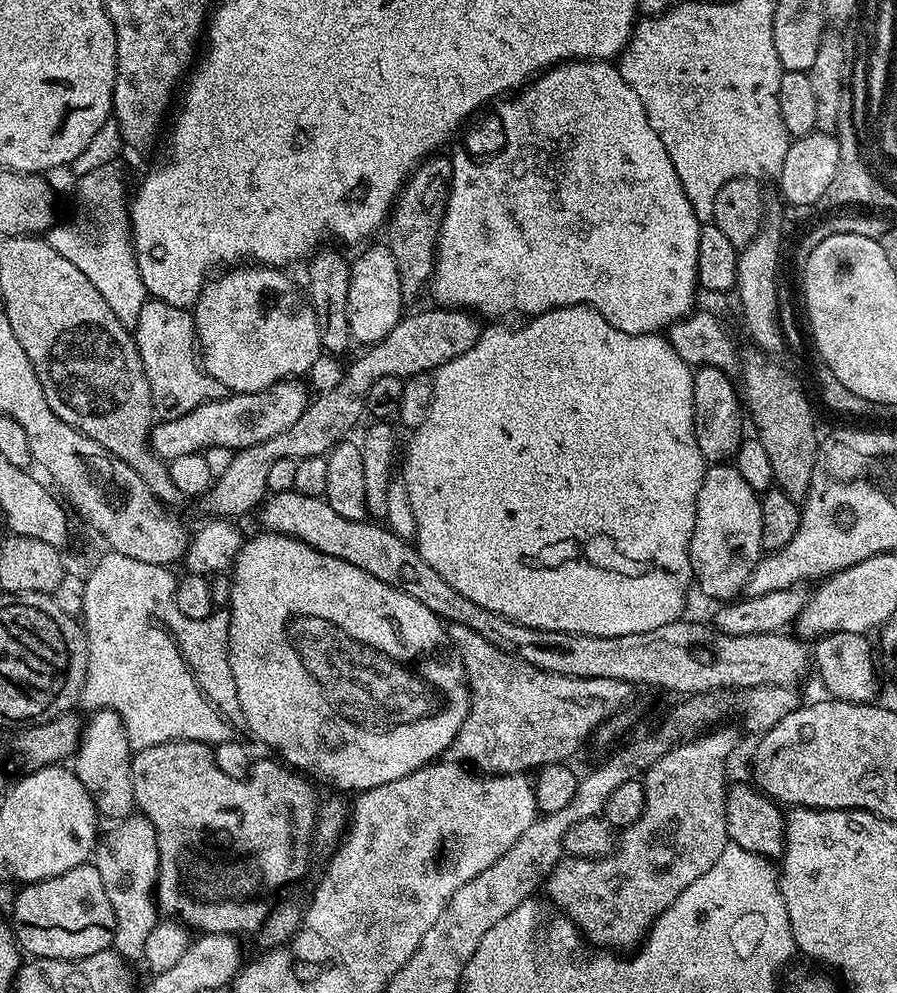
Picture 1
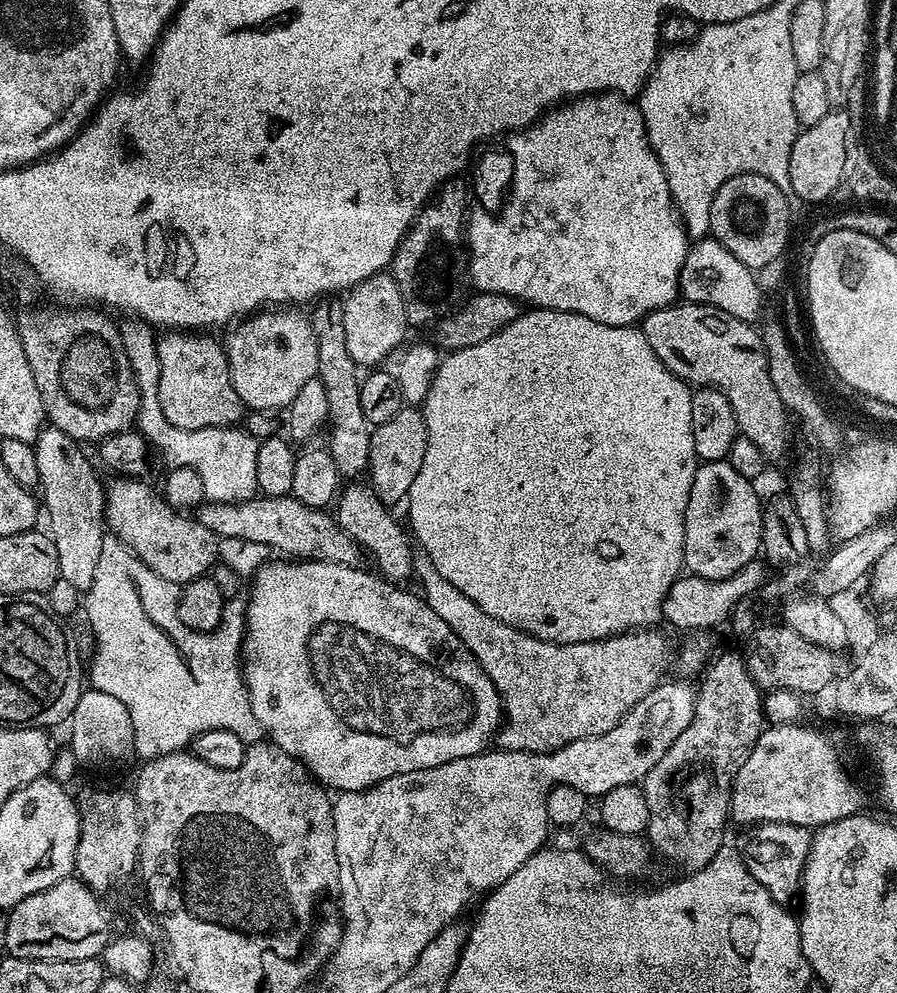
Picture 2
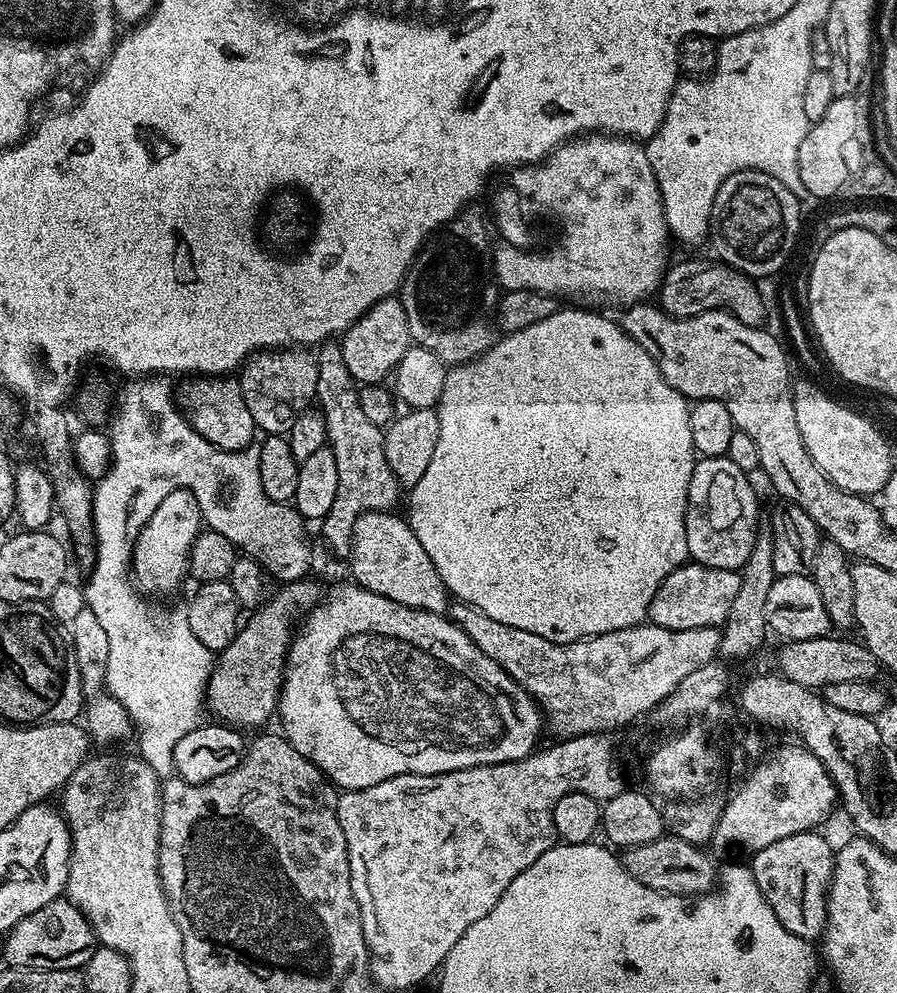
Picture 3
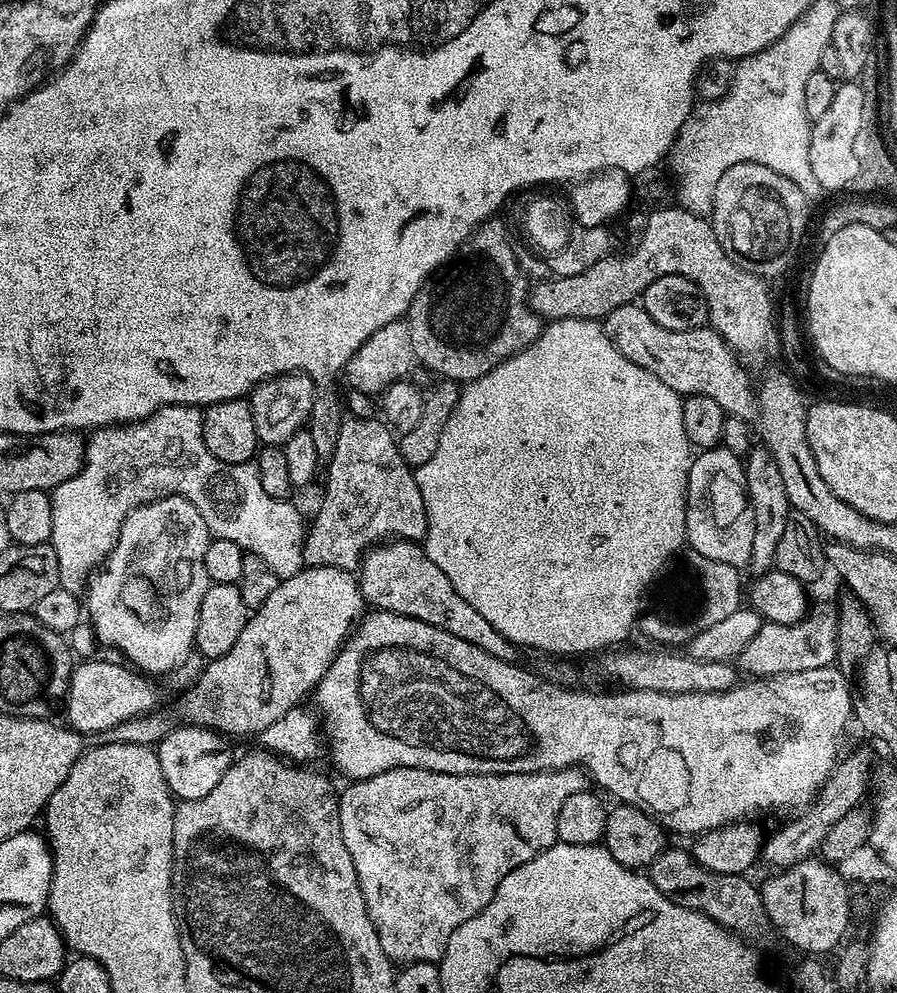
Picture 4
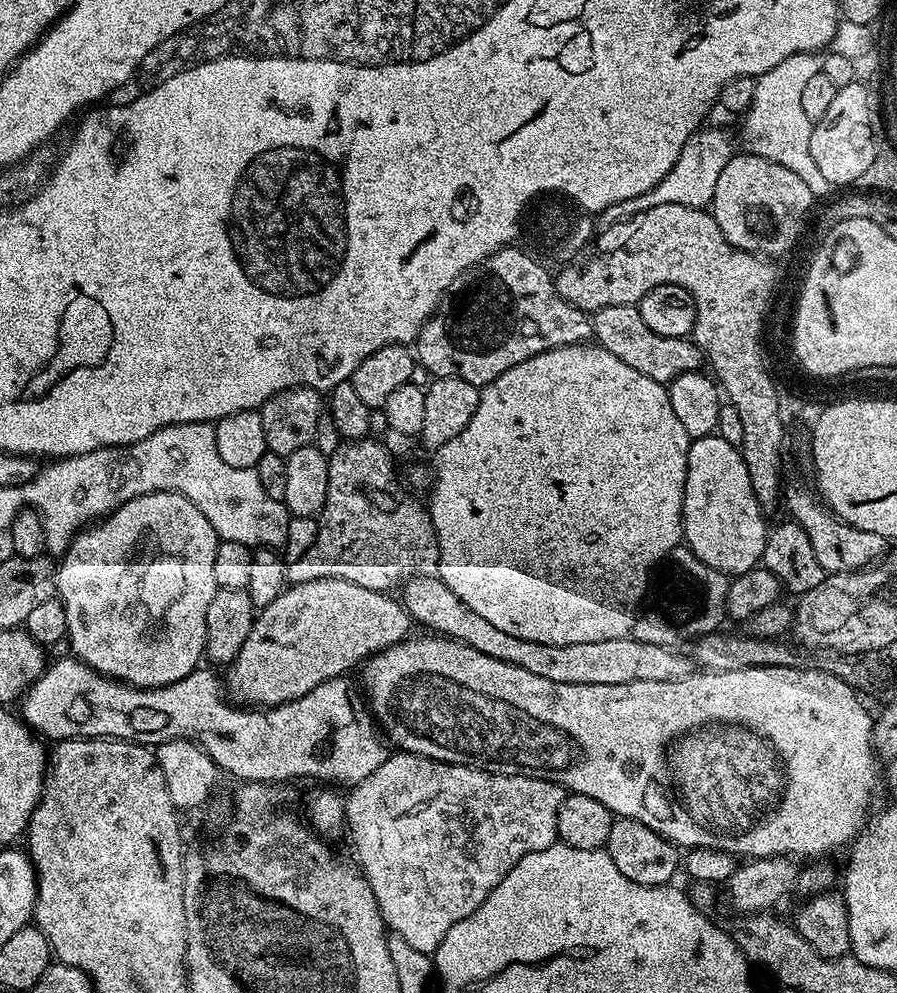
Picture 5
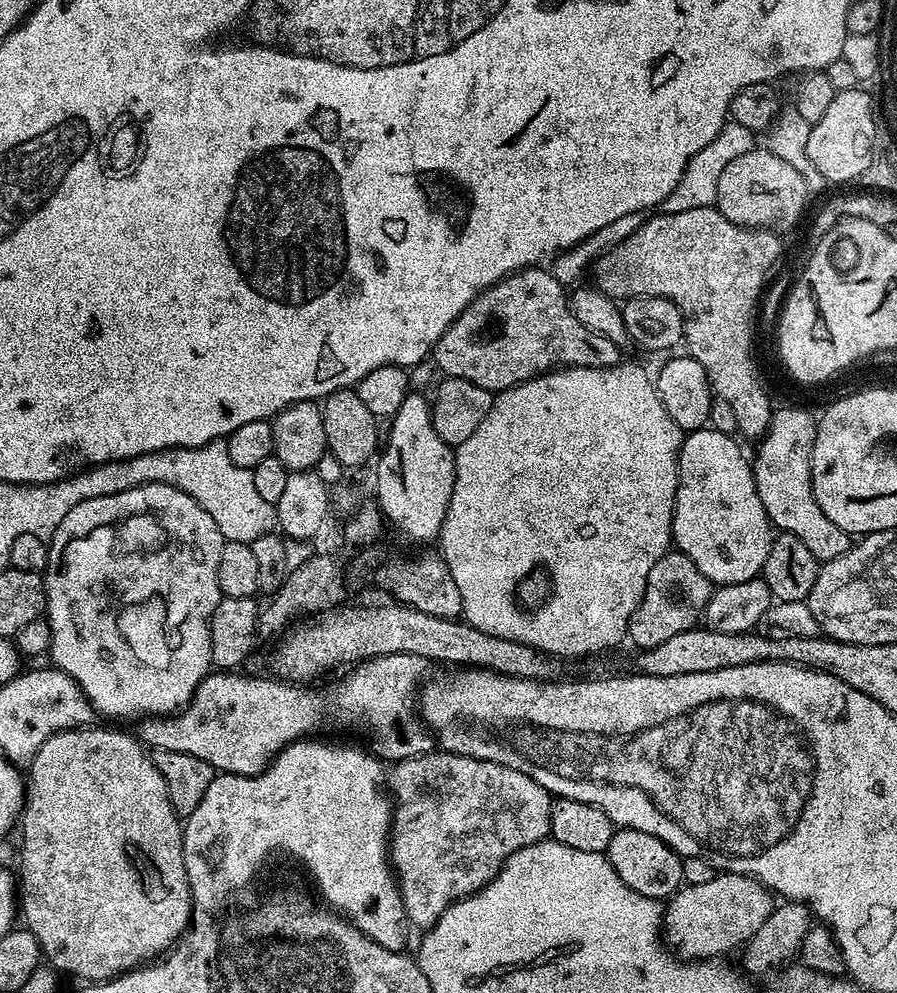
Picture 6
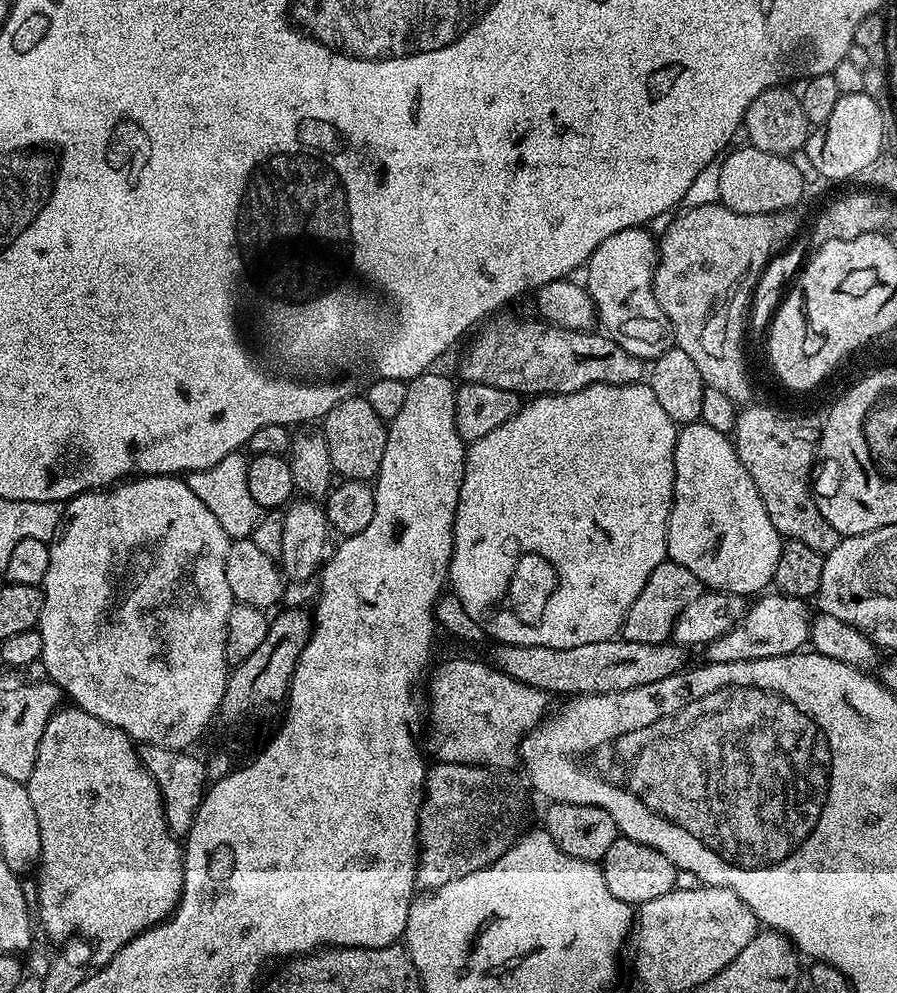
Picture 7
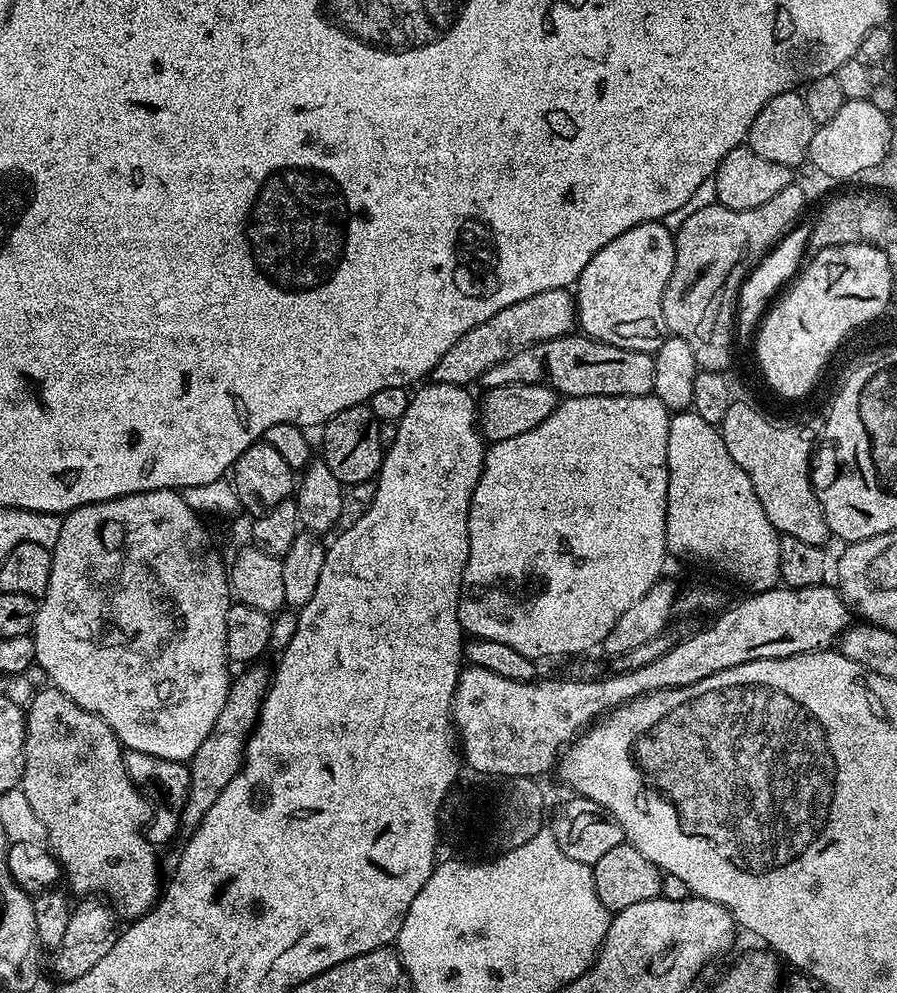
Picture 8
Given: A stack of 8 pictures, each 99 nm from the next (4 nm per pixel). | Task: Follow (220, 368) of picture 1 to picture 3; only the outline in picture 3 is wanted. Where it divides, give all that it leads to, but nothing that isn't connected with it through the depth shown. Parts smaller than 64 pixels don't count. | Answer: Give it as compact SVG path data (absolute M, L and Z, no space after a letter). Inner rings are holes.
M265 350L257 352L244 361L238 372L242 398L246 398L246 406L250 410L250 418L254 418L257 429L264 434L284 434L288 425L299 412L303 412L316 399L318 386L318 370L316 357L304 350Z

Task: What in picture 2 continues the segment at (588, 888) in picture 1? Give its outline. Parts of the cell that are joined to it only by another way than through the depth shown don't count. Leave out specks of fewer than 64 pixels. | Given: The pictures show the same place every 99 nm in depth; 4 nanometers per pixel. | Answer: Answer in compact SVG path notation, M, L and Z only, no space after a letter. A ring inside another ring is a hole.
M743 655L718 656L703 673L704 681L698 684L694 718L690 726L686 726L686 730L682 730L682 734L674 738L674 746L670 746L670 750L662 754L662 758L654 765L654 770L650 770L650 774L646 774L642 781L650 806L646 839L657 857L665 856L670 863L688 868L684 870L705 868L720 853L720 849L725 847L724 831L730 828L732 811L732 783L736 781L742 762L750 758L754 742L758 742L766 727L764 696L748 673Z

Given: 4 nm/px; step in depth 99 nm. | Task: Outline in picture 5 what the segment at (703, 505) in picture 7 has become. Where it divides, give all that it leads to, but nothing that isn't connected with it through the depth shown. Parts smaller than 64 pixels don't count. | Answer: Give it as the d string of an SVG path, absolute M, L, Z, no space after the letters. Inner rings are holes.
M715 434L692 440L688 446L682 537L689 550L706 566L732 578L740 576L761 563L769 534L764 519L766 513L754 498L739 447Z

